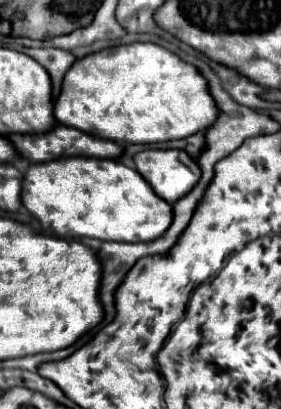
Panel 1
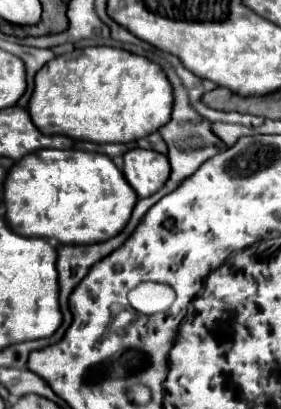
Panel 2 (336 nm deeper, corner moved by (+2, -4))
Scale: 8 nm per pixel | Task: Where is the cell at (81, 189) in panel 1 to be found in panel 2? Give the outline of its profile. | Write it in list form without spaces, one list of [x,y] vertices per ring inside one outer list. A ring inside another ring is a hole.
[[[38,150],[36,154],[28,154],[28,158],[16,162],[16,170],[8,174],[8,182],[4,182],[4,202],[8,208],[6,220],[20,236],[52,238],[60,244],[88,244],[104,242],[120,234],[132,216],[138,194],[104,154],[82,150]]]

